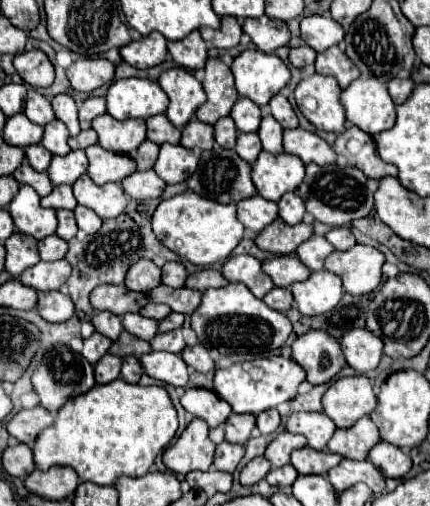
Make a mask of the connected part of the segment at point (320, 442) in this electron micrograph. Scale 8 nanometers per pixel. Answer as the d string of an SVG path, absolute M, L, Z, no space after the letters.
M293 413L287 421L287 431L305 435L309 447L317 451L323 451L327 447L335 429L337 427L333 421L329 421L329 417L325 417L325 413Z

